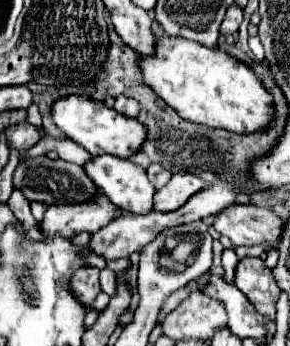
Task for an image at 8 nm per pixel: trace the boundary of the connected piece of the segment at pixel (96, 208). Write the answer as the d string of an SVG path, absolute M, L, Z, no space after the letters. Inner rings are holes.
M97 190L97 194L85 204L51 204L45 212L41 228L49 234L59 232L61 236L73 236L83 230L93 234L113 222L117 212L121 212L121 208Z

